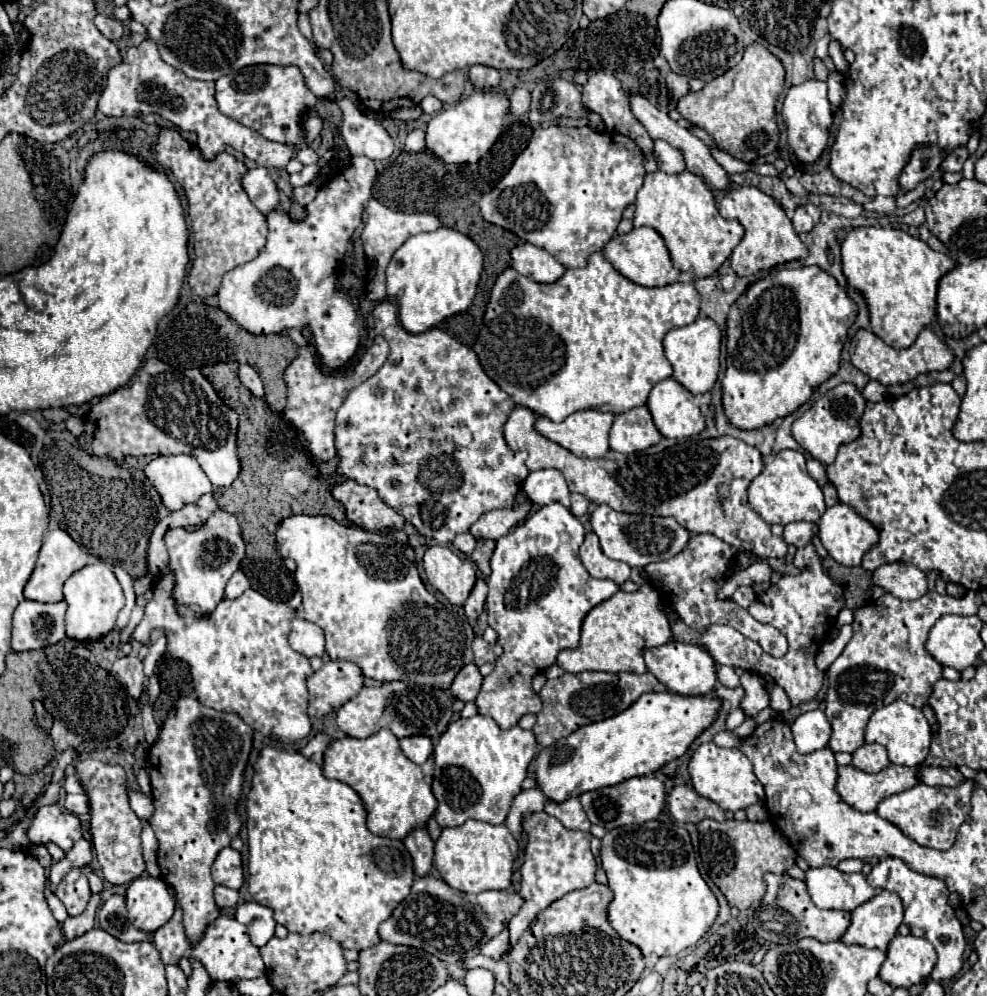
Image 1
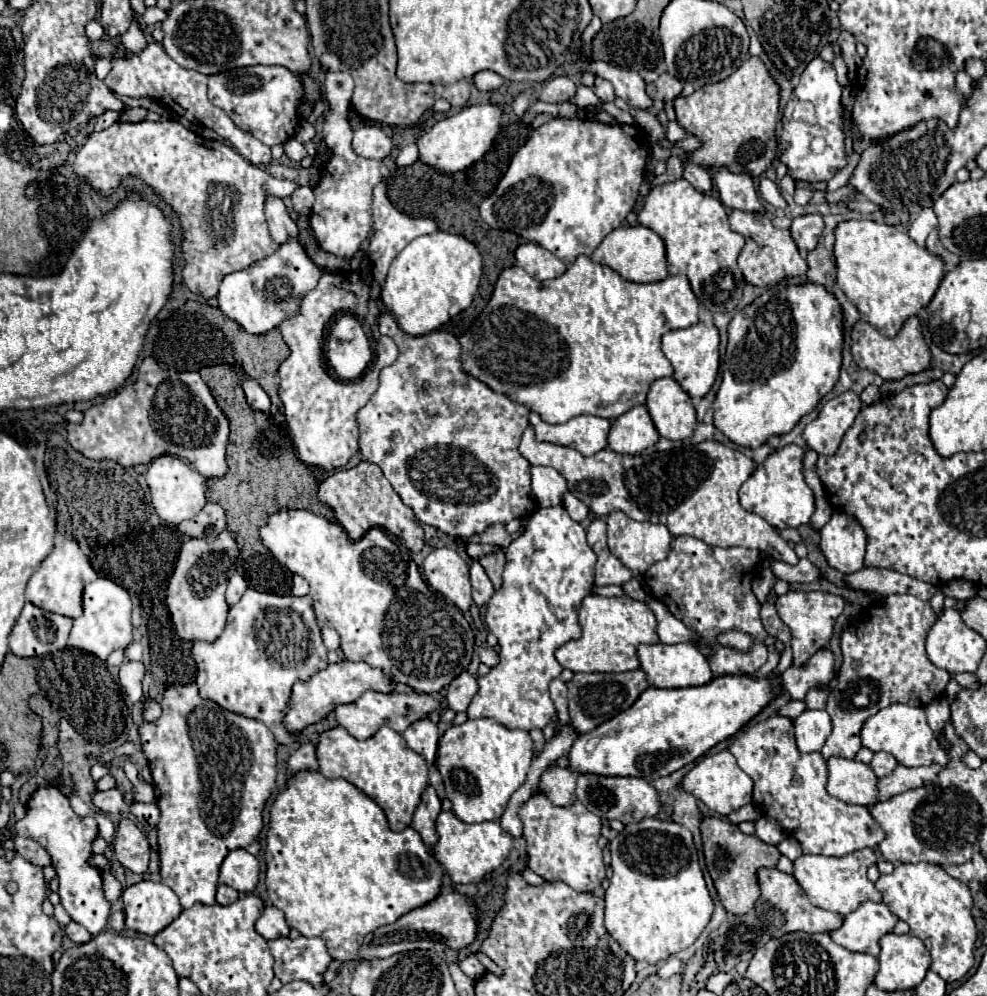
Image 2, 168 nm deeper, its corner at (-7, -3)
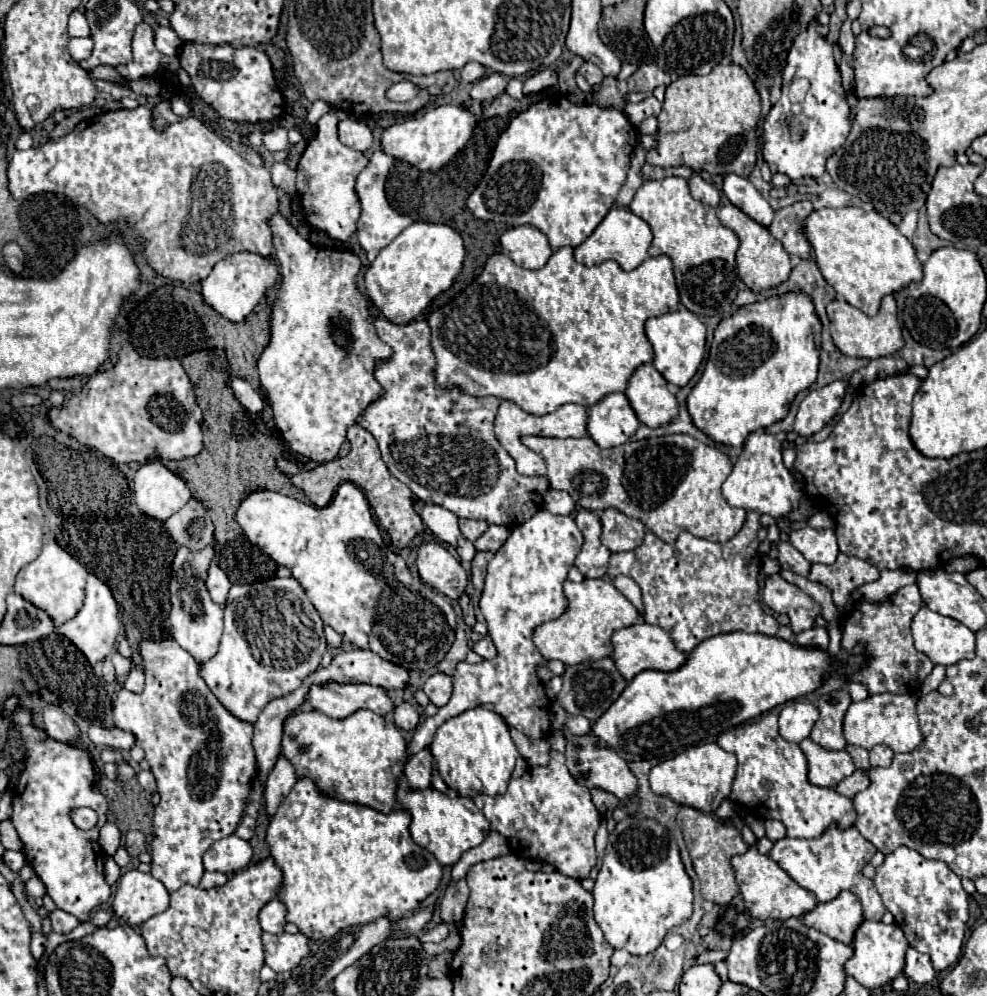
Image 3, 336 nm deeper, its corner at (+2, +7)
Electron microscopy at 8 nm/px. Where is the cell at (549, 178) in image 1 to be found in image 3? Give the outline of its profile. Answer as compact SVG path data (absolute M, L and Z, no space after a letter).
M560 96L560 98L554 98L554 100L542 100L542 102L536 102L532 104L526 112L520 112L516 118L512 118L512 122L508 124L508 128L502 132L502 136L498 138L496 142L496 148L494 148L494 154L492 154L492 160L490 160L490 166L484 174L484 178L480 180L480 184L476 186L476 190L470 194L468 198L468 208L472 210L472 214L476 218L482 218L482 220L494 220L494 222L502 222L502 224L510 224L510 226L522 226L522 224L528 224L528 226L534 226L538 230L542 230L542 234L546 234L550 246L554 250L562 248L562 246L570 246L570 248L576 248L580 246L592 232L594 228L602 222L602 218L608 214L608 210L614 206L616 202L616 196L622 188L622 184L626 182L626 174L628 174L628 164L630 164L630 154L634 150L634 144L638 140L638 130L636 126L626 118L624 112L616 110L616 108L600 108L600 106L594 106L594 104L584 104L584 106L576 106L572 104L568 98Z

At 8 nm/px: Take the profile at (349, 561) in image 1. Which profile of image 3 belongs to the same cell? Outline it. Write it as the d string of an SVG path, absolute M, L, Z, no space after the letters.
M340 484L334 500L326 508L304 504L296 498L270 490L252 492L240 504L236 522L246 532L250 542L260 546L262 552L266 552L276 564L286 566L292 572L292 576L306 590L324 624L332 626L344 642L364 650L368 648L380 658L406 670L428 672L444 660L456 634L456 614L450 600L410 574L406 560L392 552L392 548L384 542L364 494L354 484Z

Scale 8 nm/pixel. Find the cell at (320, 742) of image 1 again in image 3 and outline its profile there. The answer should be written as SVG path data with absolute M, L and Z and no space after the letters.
M280 754L280 758L276 760L274 770L268 774L266 780L266 812L268 816L272 816L278 810L278 804L286 798L286 794L292 790L292 786L296 784L296 770L292 766L292 762Z

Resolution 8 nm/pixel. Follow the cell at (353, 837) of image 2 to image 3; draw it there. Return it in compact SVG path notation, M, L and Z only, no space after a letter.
M302 778L290 794L280 802L278 812L270 818L266 828L268 852L282 870L282 886L278 900L286 906L286 920L294 922L310 940L324 942L338 930L354 924L366 924L380 916L400 920L426 900L442 880L442 866L428 852L410 838L410 814L396 808L390 814L376 812L370 806L344 802L326 796L318 790L314 778Z

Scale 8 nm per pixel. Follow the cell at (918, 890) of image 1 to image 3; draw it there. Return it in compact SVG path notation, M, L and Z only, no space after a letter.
M900 846L876 868L874 886L912 948L928 954L936 972L954 966L964 944L968 922L968 894L960 878L940 860L926 860L916 850Z

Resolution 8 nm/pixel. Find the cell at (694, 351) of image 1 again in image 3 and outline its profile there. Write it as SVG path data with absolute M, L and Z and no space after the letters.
M680 308L676 312L650 318L646 322L646 336L654 348L654 366L656 370L674 386L686 386L690 378L698 372L702 360L704 360L704 348L706 348L706 326L700 322L700 318Z

